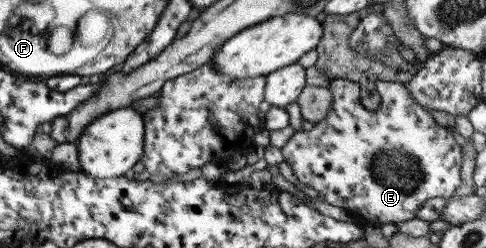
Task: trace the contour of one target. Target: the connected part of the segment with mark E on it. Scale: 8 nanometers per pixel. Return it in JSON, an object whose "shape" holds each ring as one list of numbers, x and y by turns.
{"shape":[[332,79,328,83,332,91,332,106,328,114,310,131,295,132,281,148,284,161,290,164,294,176,302,186,306,185,324,197,324,201,350,212,358,212,364,218,383,224,398,224,417,218,418,211,430,198,450,200,461,186,461,147,452,136,453,130,445,128,424,110,409,94,405,83,377,80,380,108,370,111,360,103,360,84,348,79]]}

